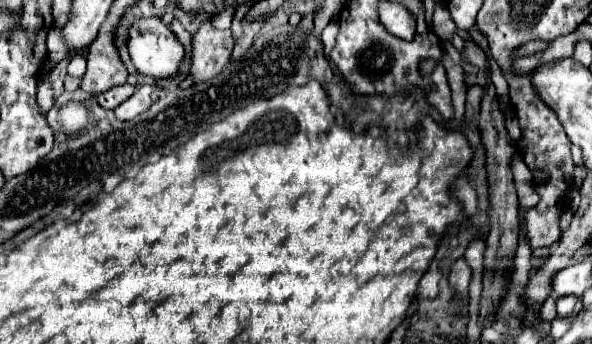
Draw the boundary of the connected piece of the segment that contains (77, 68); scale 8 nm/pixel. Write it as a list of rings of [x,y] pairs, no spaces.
[[[74,54],[69,59],[67,71],[69,71],[69,75],[73,75],[73,77],[82,78],[83,75],[85,75],[86,67],[86,57],[83,54]]]

